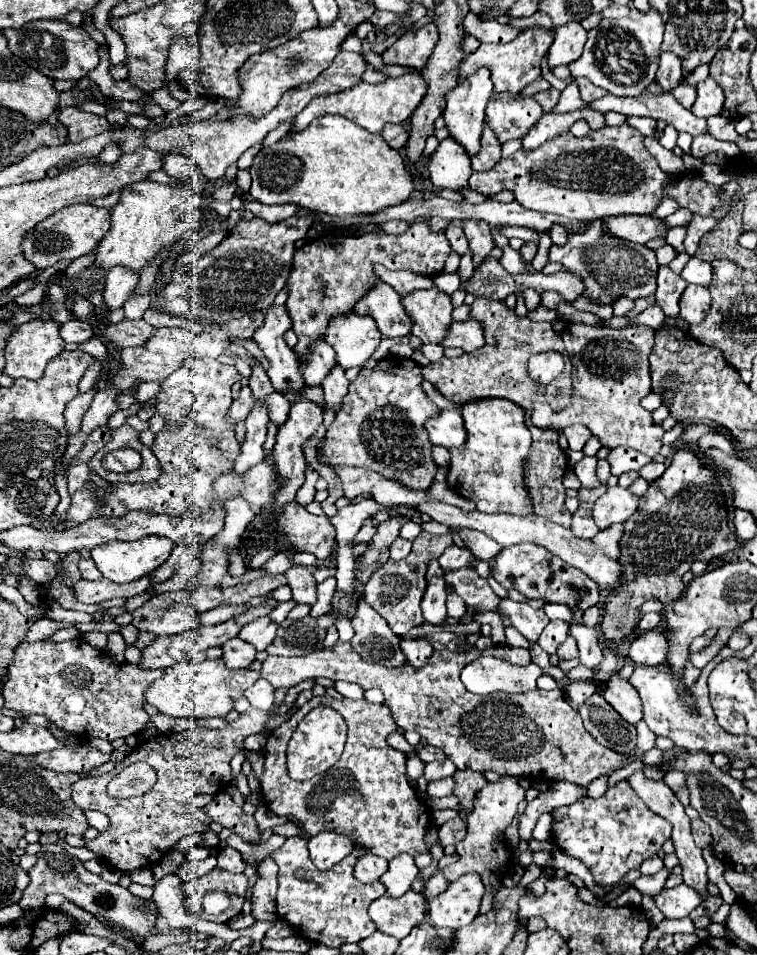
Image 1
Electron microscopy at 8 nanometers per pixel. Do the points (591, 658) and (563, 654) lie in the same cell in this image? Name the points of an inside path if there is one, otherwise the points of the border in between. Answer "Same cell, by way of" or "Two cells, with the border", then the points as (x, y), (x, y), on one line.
Two cells, with the border (574, 638), (577, 642), (579, 657)

